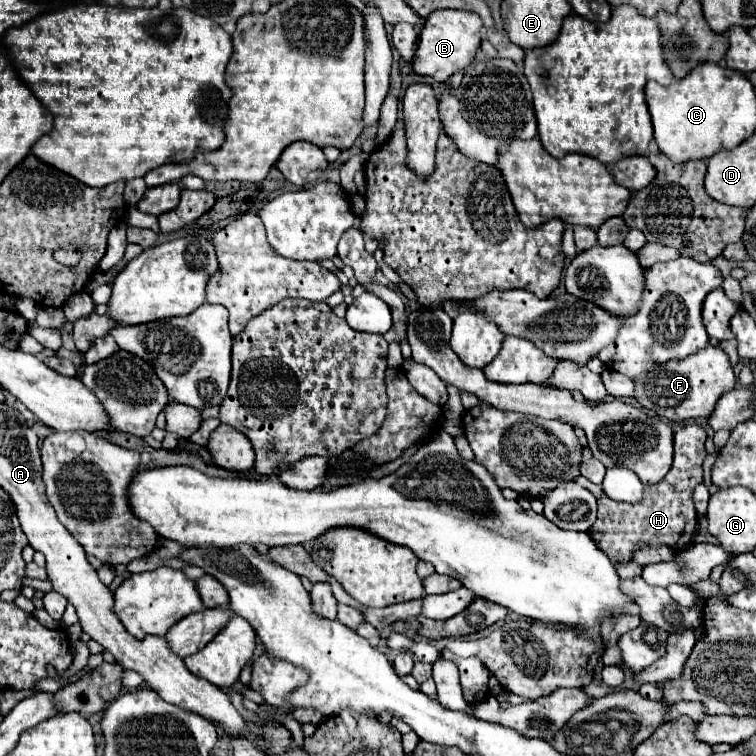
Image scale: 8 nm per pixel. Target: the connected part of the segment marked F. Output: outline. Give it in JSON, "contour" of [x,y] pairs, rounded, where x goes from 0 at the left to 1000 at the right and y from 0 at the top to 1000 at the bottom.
{"contour":[[[935,456],[925,467],[917,467],[914,472],[866,483],[861,493],[856,493],[856,499],[845,499],[845,504],[837,507],[840,507],[840,530],[848,538],[885,557],[906,557],[919,552],[938,552],[946,541],[948,528],[972,512],[975,499],[970,493],[962,467],[954,459]]]}

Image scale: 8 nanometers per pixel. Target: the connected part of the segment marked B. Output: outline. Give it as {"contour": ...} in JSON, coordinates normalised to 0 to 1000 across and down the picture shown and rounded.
{"contour":[[[583,12],[570,17],[562,25],[562,33],[552,49],[552,67],[544,81],[546,94],[560,102],[570,102],[578,110],[591,110],[591,104],[607,94],[623,86],[634,60],[636,60],[636,22],[631,17],[618,15],[599,15],[599,12]]]}

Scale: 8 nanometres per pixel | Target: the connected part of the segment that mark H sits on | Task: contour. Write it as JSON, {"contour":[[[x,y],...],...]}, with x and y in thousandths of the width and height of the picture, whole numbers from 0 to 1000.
{"contour":[[[911,560],[893,570],[893,607],[888,623],[869,642],[852,646],[851,663],[843,668],[816,665],[806,657],[792,660],[792,681],[782,697],[782,710],[790,724],[811,742],[832,742],[837,729],[848,721],[882,721],[893,729],[906,726],[922,700],[922,676],[917,671],[917,647],[930,636],[930,607],[933,607],[933,567]]]}

